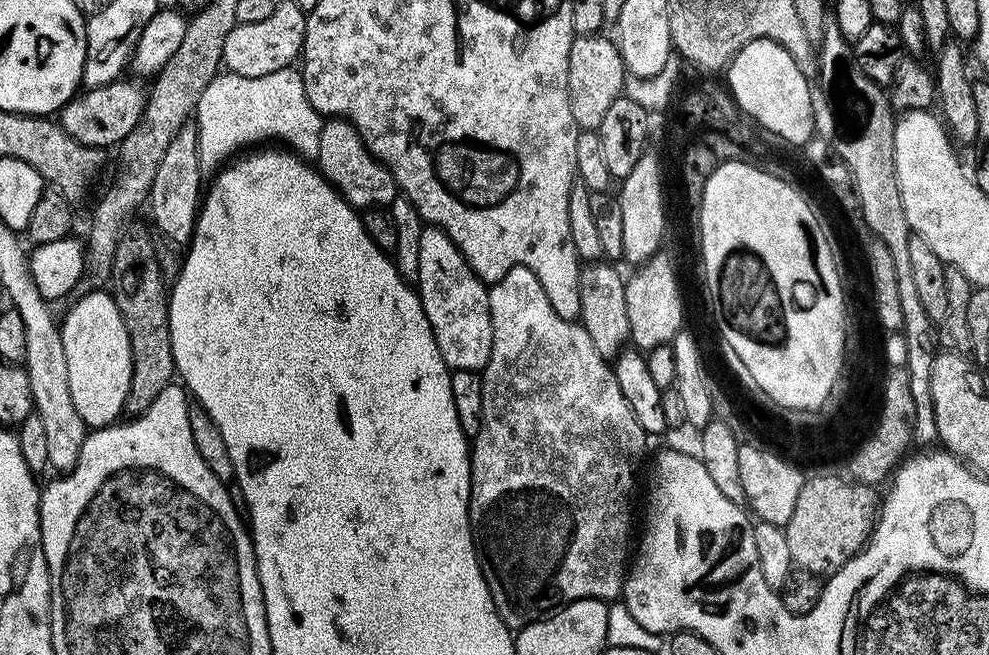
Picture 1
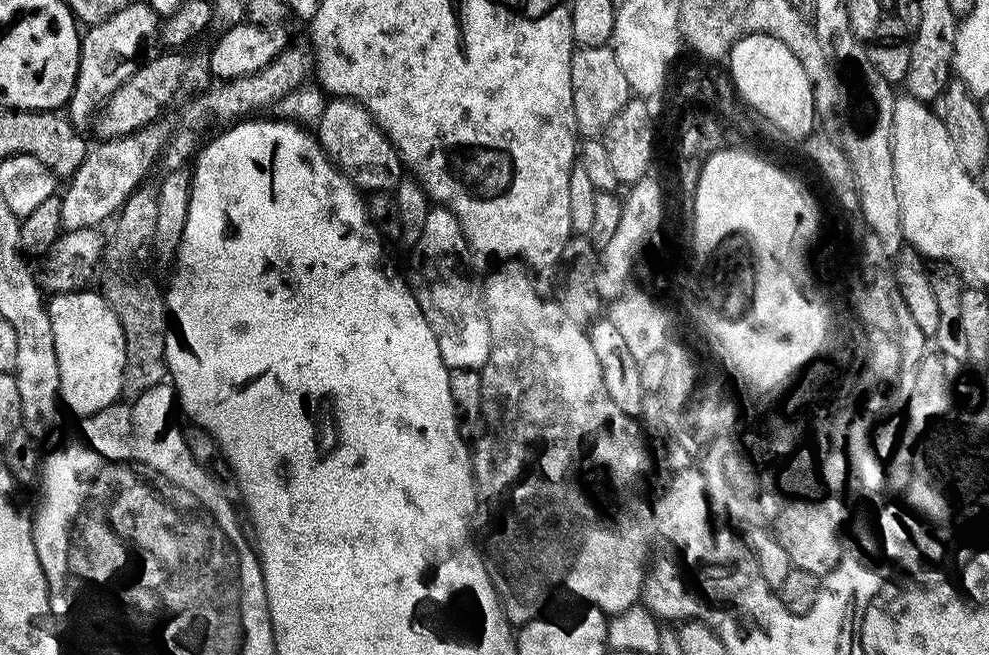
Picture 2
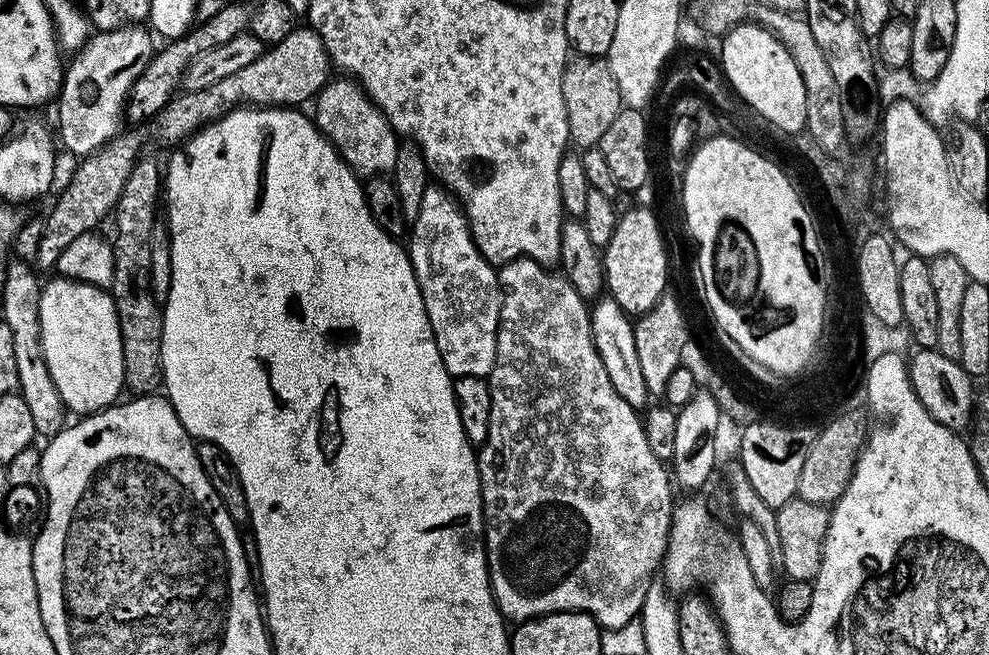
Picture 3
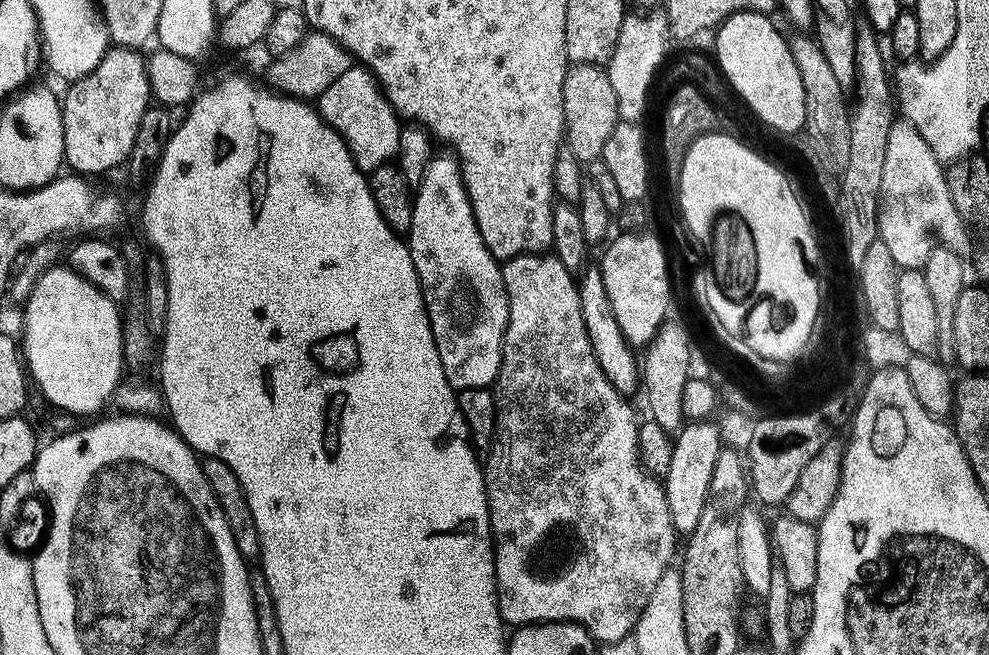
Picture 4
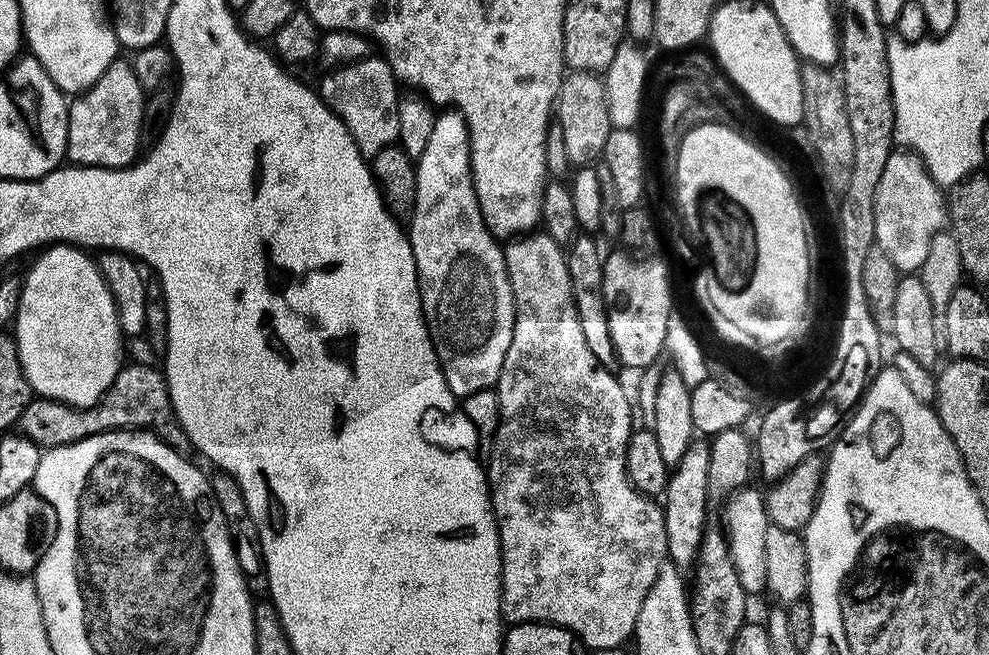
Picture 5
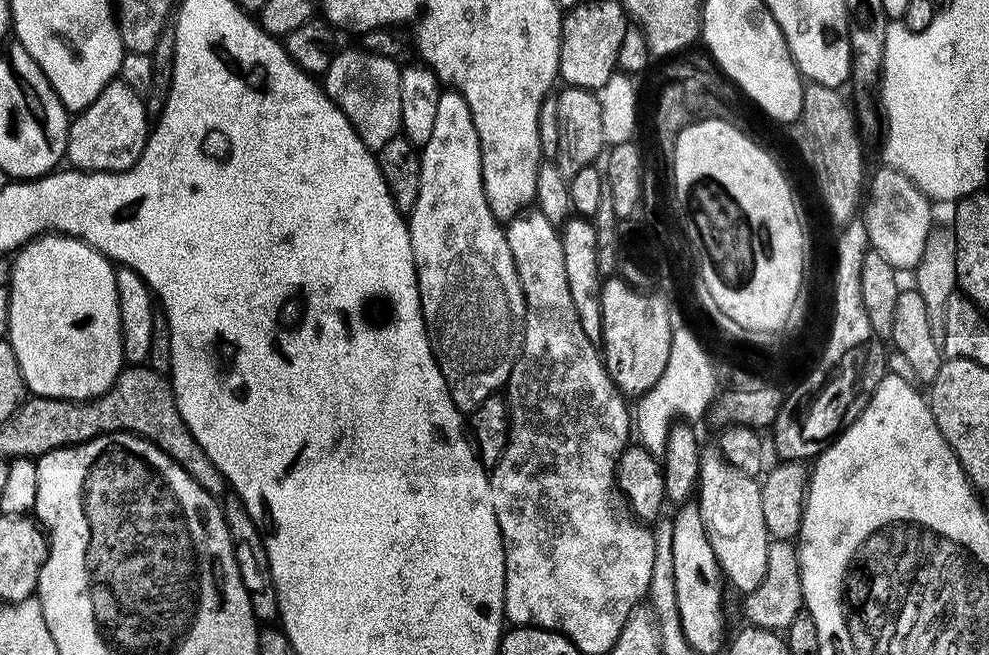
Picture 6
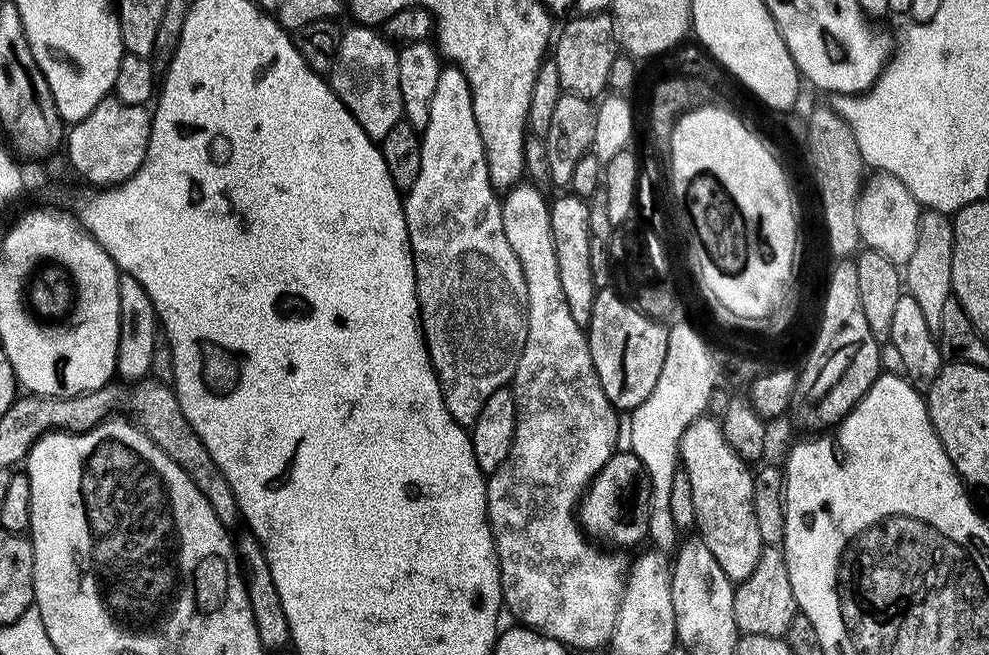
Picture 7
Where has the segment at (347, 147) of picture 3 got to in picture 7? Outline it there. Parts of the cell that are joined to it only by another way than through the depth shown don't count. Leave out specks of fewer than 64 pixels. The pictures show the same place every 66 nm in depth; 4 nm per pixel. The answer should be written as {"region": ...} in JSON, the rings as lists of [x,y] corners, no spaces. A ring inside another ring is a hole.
{"region":[[[352,26],[344,28],[340,38],[340,49],[336,65],[330,73],[332,93],[343,102],[346,110],[366,130],[371,140],[384,140],[386,134],[403,117],[402,90],[398,86],[397,45],[385,38],[375,27]]]}

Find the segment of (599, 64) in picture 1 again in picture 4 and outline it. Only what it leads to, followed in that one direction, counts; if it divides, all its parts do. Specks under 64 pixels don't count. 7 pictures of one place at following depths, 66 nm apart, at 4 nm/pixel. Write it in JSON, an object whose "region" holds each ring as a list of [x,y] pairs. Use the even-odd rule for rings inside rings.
{"region":[[[572,64],[562,82],[562,110],[564,111],[564,140],[566,146],[581,162],[603,157],[606,138],[614,126],[621,123],[618,98],[610,86],[607,71],[599,64]]]}

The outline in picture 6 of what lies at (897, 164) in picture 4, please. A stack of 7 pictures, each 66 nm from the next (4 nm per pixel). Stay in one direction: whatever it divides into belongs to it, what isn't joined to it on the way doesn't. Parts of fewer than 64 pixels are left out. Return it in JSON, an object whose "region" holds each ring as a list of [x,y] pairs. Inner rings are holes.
{"region":[[[885,167],[884,176],[880,176],[872,185],[866,188],[866,204],[876,208],[879,204],[889,204],[888,228],[868,229],[868,243],[886,262],[890,262],[897,270],[915,269],[918,261],[922,258],[922,250],[926,246],[926,238],[932,232],[933,201],[923,192],[905,172],[899,168]]]}

